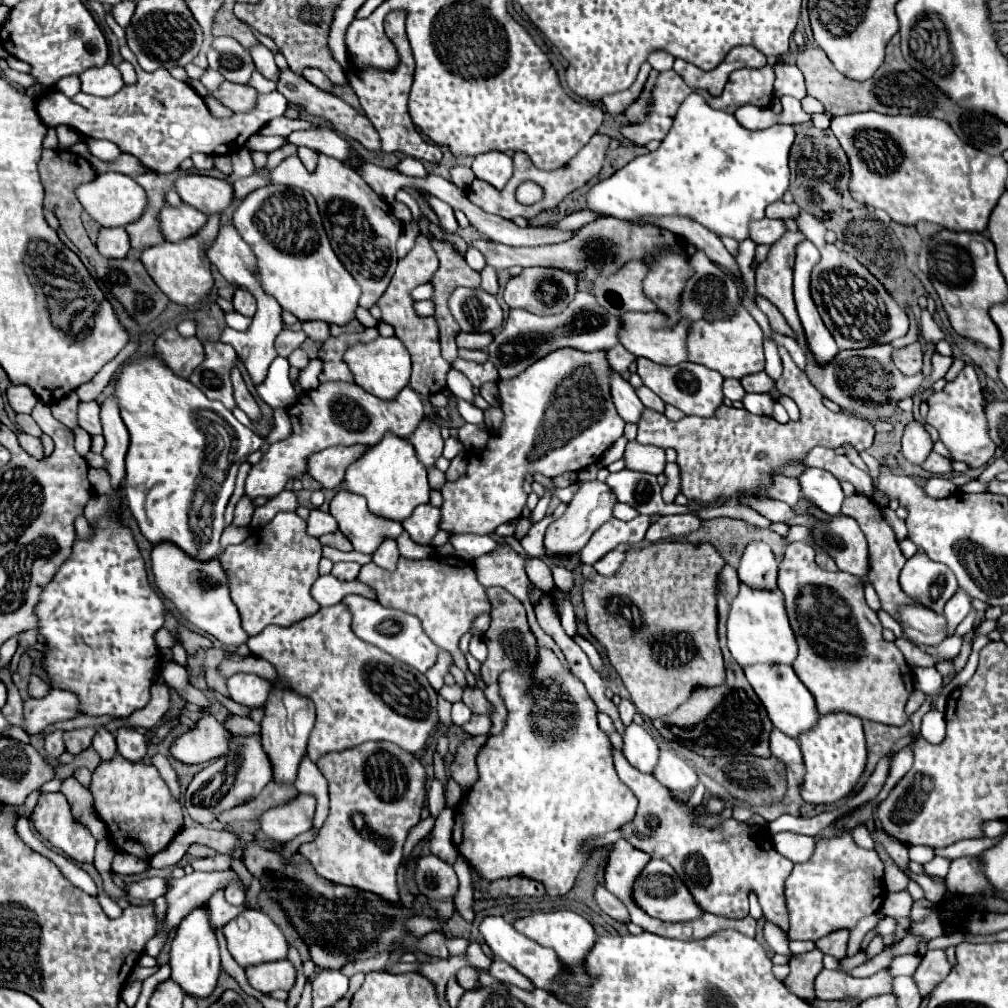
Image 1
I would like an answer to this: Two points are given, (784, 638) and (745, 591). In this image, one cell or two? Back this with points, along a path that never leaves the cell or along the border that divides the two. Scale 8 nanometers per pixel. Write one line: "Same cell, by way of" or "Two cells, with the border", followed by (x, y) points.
Same cell, by way of (768, 621)

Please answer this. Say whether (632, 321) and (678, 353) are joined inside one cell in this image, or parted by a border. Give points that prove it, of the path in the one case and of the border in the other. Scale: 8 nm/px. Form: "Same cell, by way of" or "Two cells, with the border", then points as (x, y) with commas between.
Same cell, by way of (652, 341)

